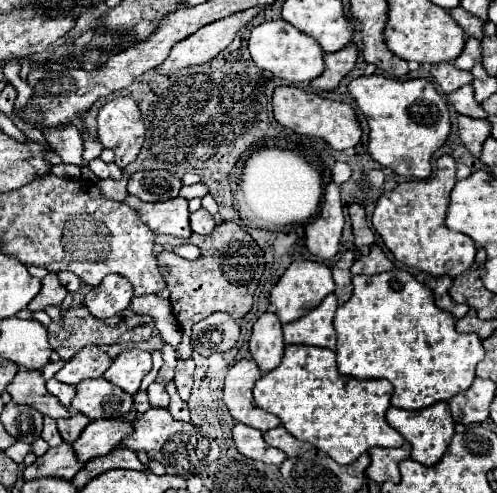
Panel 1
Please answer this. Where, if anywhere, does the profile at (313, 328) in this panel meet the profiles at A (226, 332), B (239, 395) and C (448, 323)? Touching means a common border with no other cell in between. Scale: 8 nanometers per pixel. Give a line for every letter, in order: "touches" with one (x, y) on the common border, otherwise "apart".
A: apart
B: apart
C: touches (333, 328)

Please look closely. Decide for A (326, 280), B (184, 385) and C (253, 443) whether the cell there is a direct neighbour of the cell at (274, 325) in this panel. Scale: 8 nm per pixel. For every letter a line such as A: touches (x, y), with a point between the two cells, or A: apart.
A: touches (278, 316)
B: apart
C: apart

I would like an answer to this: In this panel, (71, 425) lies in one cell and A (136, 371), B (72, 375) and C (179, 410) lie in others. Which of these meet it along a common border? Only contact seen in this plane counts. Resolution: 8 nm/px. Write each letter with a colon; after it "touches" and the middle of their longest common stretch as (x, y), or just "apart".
A: apart
B: apart
C: apart

